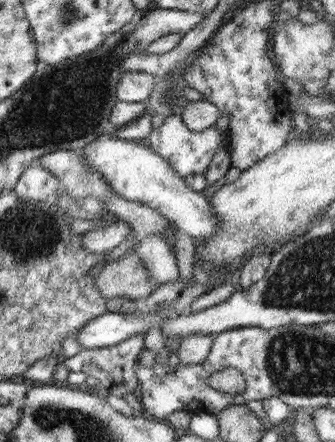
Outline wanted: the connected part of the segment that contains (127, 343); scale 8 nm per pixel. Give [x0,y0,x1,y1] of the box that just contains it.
[64,332,147,396]

